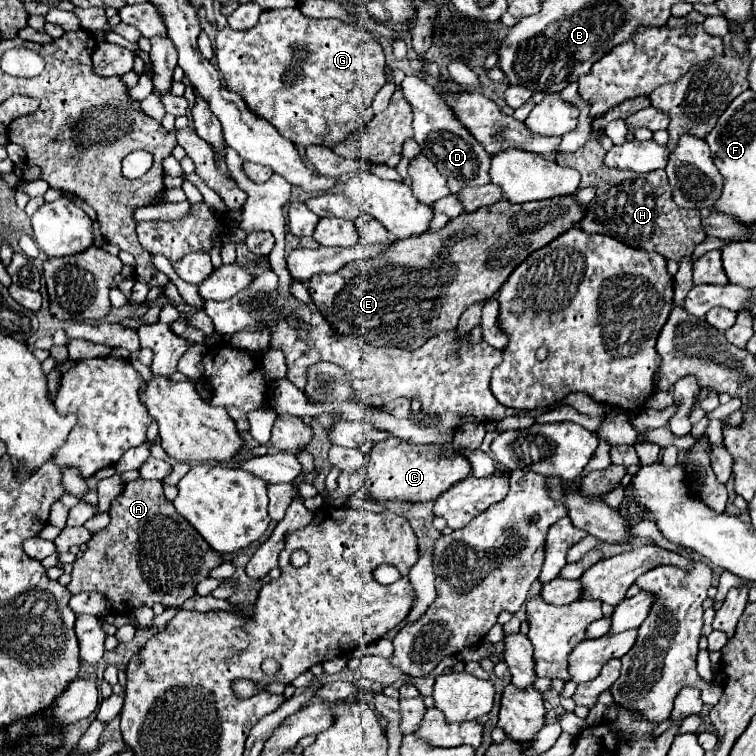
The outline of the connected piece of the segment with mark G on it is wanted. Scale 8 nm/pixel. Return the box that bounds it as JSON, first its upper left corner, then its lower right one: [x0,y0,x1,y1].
[216,8,386,148]

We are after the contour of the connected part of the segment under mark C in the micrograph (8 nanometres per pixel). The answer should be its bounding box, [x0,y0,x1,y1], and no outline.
[366,436,470,502]

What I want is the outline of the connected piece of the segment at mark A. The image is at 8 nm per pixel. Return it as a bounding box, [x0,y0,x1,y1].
[66,478,224,614]

